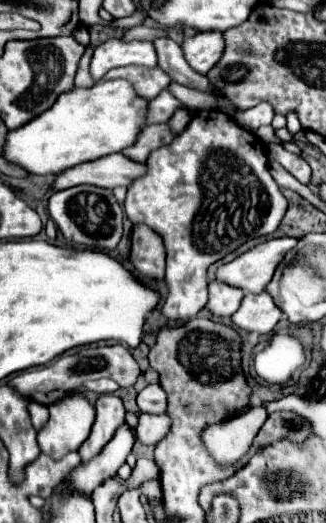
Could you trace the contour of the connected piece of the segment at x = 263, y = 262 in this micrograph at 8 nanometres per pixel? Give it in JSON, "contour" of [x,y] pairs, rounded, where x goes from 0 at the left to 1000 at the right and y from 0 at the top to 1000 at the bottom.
{"contour":[[[899,453],[831,457],[782,468],[709,503],[672,511],[666,533],[745,553],[752,560],[801,560],[825,545],[850,507],[874,495],[874,484],[893,480],[905,468],[911,457]]]}

